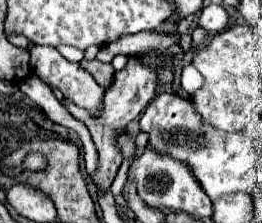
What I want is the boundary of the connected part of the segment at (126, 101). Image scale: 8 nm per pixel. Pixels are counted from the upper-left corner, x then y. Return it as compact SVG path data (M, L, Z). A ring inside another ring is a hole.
M128 57L128 65L122 71L114 73L112 85L104 93L104 113L100 113L100 117L88 117L86 109L76 107L72 101L66 101L66 109L76 119L86 123L86 127L90 129L90 135L96 143L96 149L100 155L100 167L96 173L96 185L98 187L108 189L110 183L114 181L118 169L120 169L122 157L120 157L120 149L116 149L116 133L120 133L120 129L128 129L128 125L134 121L134 117L142 115L142 111L154 99L154 95L156 95L156 71L142 65L136 57Z

